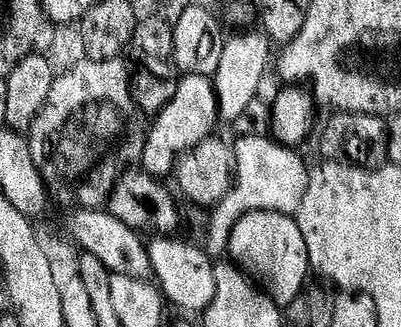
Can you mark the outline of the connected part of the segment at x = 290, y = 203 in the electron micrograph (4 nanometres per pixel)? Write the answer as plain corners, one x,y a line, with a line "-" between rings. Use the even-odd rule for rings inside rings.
253,134
235,142
237,173
233,186
217,206
212,207
209,231
205,234
203,246
210,255
221,256
229,245
229,234
241,217
256,210
270,210
280,214
296,215
303,200
303,192
309,183
310,167
305,167
296,149
282,146
272,137
260,138
-
221,254
221,255
217,255

